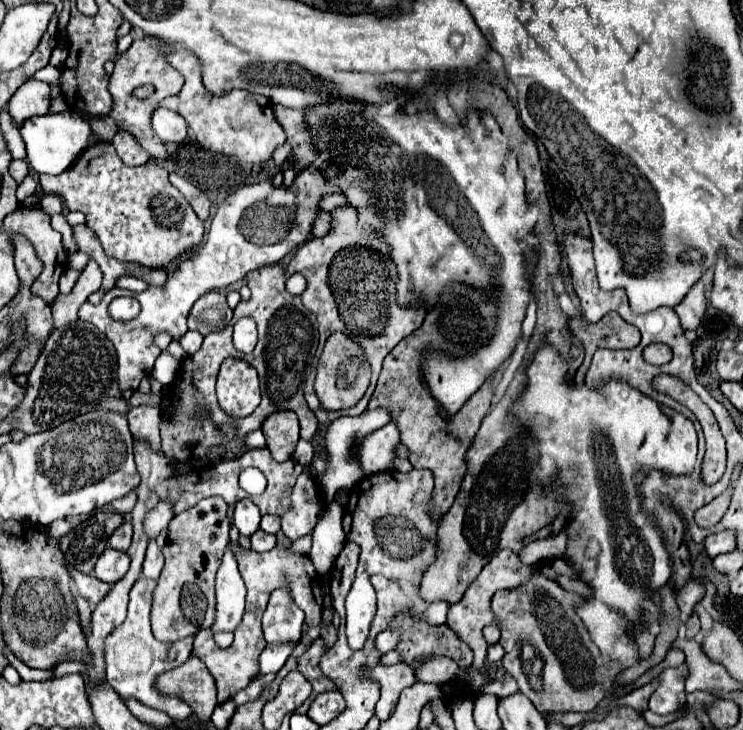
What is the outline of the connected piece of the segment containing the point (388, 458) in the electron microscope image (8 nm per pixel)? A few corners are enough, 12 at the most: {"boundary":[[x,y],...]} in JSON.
{"boundary":[[395,423],[366,435],[358,461],[367,475],[393,469]]}

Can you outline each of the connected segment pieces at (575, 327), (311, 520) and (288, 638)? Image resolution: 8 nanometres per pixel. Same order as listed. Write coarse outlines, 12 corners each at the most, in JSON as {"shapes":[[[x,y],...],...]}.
{"shapes":[[[616,313],[582,329],[584,319],[570,319],[572,333],[584,343],[586,359],[578,383],[600,347],[634,349],[640,331]],[[308,469],[294,485],[282,531],[290,541],[308,535],[324,501]],[[288,591],[270,593],[262,617],[268,645],[296,645],[304,611]]]}

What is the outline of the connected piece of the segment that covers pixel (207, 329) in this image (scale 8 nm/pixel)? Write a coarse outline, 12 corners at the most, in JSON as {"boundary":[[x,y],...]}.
{"boundary":[[218,291],[194,303],[188,329],[202,335],[222,331],[232,319]]}

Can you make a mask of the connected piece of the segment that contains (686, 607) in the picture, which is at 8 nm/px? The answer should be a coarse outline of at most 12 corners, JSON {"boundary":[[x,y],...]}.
{"boundary":[[688,581],[678,593],[676,603],[682,617],[704,597],[700,581]]}

